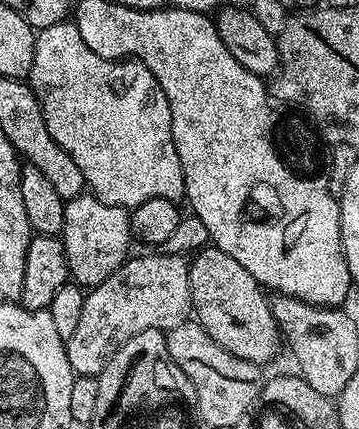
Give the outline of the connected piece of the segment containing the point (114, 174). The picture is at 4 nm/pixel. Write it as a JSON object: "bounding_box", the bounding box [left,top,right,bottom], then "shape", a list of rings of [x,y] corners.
{"bounding_box":[26,19,184,211],"shape":[[[65,19],[37,32],[34,63],[26,80],[40,101],[54,143],[74,159],[78,171],[82,171],[85,186],[99,201],[131,211],[138,203],[146,203],[146,199],[161,197],[179,202],[184,197],[182,163],[172,138],[170,103],[150,67],[138,59],[111,61],[94,55],[82,35],[78,35],[76,24]]]}

